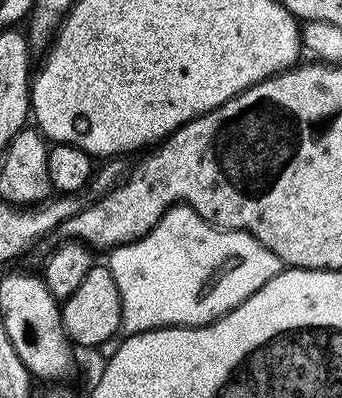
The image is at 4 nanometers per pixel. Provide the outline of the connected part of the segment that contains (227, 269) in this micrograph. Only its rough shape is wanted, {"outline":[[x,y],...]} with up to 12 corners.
{"outline":[[187,205],[109,250],[121,332],[210,325],[284,268]]}

